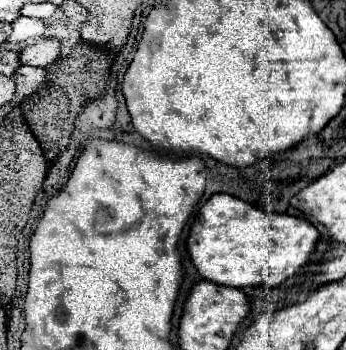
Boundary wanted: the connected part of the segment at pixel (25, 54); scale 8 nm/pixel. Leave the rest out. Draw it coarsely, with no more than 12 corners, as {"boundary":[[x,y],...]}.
{"boundary":[[41,39],[19,53],[19,61],[47,67],[59,57],[57,39]]}

